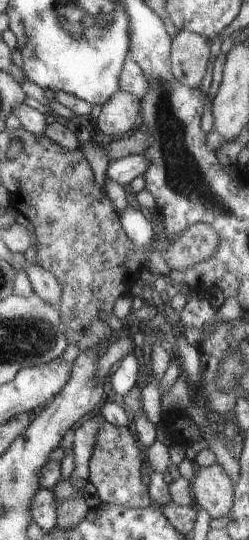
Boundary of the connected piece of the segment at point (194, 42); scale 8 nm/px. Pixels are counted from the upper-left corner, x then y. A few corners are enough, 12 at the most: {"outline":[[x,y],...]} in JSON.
{"outline":[[181,29],[173,37],[174,76],[199,88],[211,39]]}

